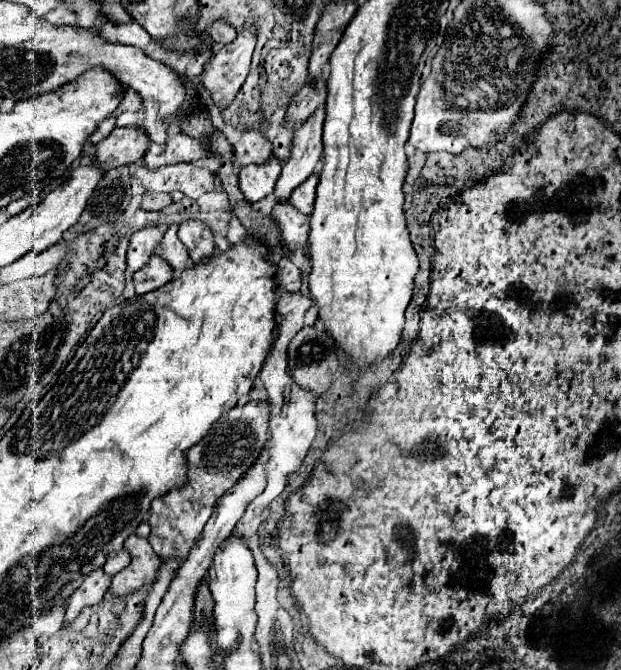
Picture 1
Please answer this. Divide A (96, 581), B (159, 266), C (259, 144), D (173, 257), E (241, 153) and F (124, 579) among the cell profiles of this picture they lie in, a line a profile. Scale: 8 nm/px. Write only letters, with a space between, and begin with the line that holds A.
A
B
C E
D
F

